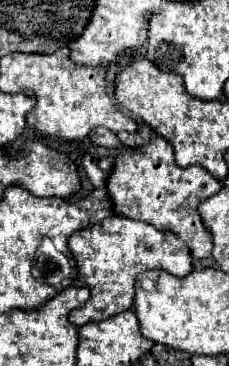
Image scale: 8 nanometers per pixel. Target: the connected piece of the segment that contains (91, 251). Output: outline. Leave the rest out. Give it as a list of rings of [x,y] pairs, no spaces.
[[[113,215],[87,229],[75,231],[67,245],[77,263],[77,277],[91,291],[89,301],[69,313],[69,321],[77,327],[91,321],[103,321],[119,311],[131,309],[135,277],[141,271],[163,269],[175,277],[185,277],[191,273],[191,257],[187,257],[187,245],[175,241],[175,235],[171,233],[159,233],[153,225],[131,221],[123,215]]]

